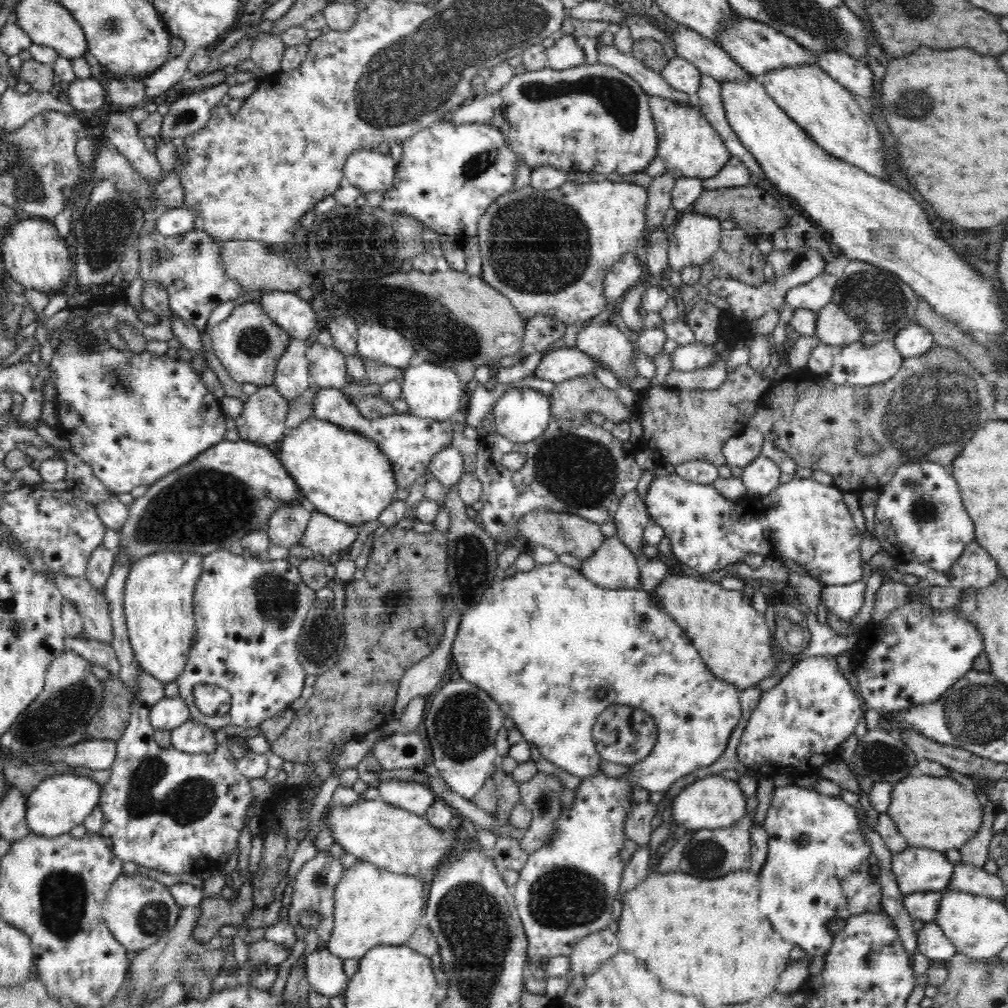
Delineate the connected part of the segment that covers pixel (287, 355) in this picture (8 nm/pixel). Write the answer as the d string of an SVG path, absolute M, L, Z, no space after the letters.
M292 339L277 364L273 384L288 399L288 402L294 400L310 386L311 376L308 370L308 359L305 357L308 350L306 344L306 341Z

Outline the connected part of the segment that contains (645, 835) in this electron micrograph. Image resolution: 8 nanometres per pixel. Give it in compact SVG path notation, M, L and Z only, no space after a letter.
M650 800L645 803L632 804L632 810L628 812L628 818L624 822L624 833L627 838L634 840L642 848L649 846L653 831L650 822L656 814L658 814L657 804Z

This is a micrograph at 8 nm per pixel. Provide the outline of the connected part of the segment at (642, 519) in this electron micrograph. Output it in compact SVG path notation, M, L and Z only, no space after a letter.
M631 490L620 500L613 522L616 525L616 536L632 550L636 557L640 554L642 544L646 544L644 530L653 524L647 513L647 506L638 495L638 490Z

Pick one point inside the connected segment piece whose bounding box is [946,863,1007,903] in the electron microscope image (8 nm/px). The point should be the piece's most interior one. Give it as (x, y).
(966, 878)

